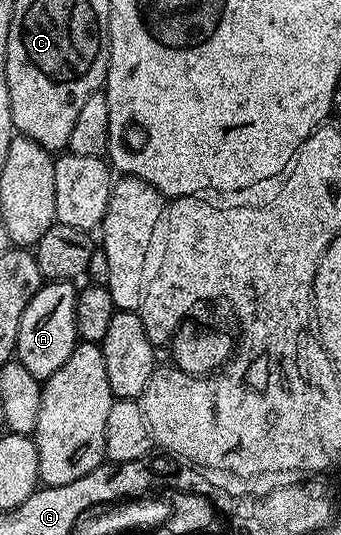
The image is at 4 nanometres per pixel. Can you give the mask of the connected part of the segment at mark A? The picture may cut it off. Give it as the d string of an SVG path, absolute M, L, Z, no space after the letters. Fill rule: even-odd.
M52 280L43 283L42 288L36 290L32 302L28 302L28 306L20 318L16 359L40 382L45 382L52 374L56 374L56 370L60 370L60 366L64 366L64 362L68 362L72 350L80 343L80 337L78 335L79 289L74 287L75 285L68 280Z

